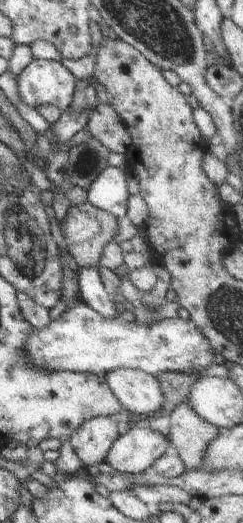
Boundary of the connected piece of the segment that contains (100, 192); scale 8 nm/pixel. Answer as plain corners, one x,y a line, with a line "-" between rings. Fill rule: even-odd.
105,167
87,189
88,203
111,213
117,220
125,217
130,197
127,176
119,167

